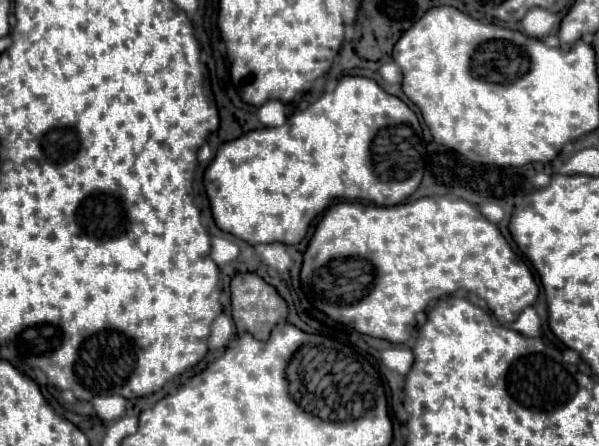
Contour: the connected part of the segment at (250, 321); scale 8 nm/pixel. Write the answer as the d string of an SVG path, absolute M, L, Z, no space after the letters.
M256 272L236 274L232 278L230 290L232 290L232 318L234 318L238 334L250 332L258 340L268 340L272 328L282 318L288 318L288 304L286 304L286 300L276 292L276 288L272 290L272 286L268 282L264 282Z

